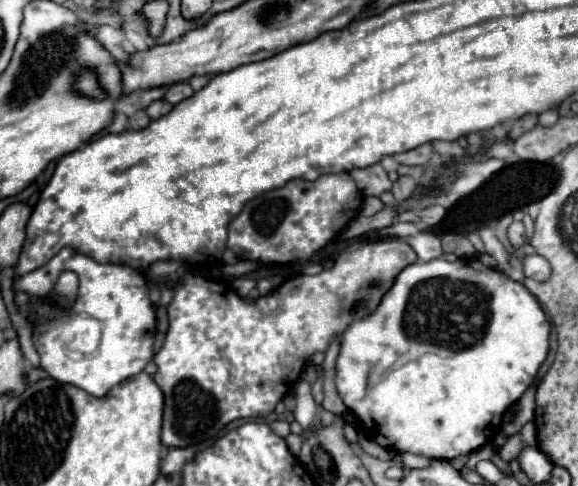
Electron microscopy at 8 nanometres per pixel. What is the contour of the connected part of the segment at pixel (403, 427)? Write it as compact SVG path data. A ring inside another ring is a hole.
M442 258L430 262L418 260L398 274L374 314L354 322L344 332L336 362L336 386L344 404L362 420L376 444L394 452L452 460L482 448L500 432L504 412L530 388L548 350L550 322L536 296L522 282L510 280L496 268L486 268L476 258L460 258L456 262ZM418 316L426 316L426 338L420 334ZM414 342L448 348L452 356L444 358L430 352L416 358L410 350Z

